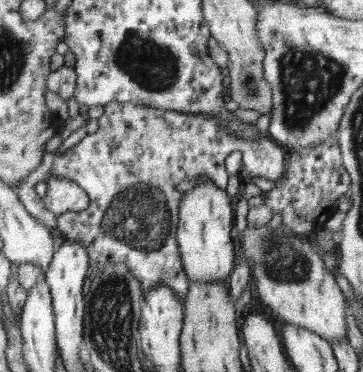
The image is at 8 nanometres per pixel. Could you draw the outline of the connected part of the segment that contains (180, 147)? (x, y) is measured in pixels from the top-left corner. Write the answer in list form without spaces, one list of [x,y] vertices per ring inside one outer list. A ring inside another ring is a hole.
[[[108,102],[104,106],[104,113],[98,118],[98,125],[98,129],[93,134],[86,135],[80,142],[54,158],[50,170],[53,171],[57,177],[61,177],[61,179],[71,179],[71,181],[83,187],[83,189],[87,191],[87,195],[89,195],[89,206],[87,206],[87,209],[83,210],[83,212],[68,213],[67,215],[63,214],[58,217],[59,230],[63,233],[65,240],[71,243],[77,242],[85,252],[87,252],[88,258],[92,263],[99,263],[99,268],[105,267],[106,265],[124,265],[129,270],[129,273],[133,274],[134,278],[138,281],[143,294],[160,285],[166,285],[175,296],[177,296],[179,304],[183,306],[186,302],[190,284],[182,268],[181,254],[176,238],[177,222],[179,222],[179,204],[181,204],[181,200],[183,200],[183,192],[177,190],[175,186],[177,186],[181,180],[191,180],[197,178],[197,176],[201,176],[201,174],[207,174],[221,190],[225,190],[228,179],[228,173],[225,171],[225,159],[235,151],[241,151],[243,153],[243,170],[250,176],[253,176],[253,178],[265,178],[265,180],[275,182],[285,174],[287,151],[272,138],[268,138],[265,135],[259,136],[259,140],[253,140],[253,142],[241,140],[241,138],[233,136],[233,132],[227,132],[227,130],[223,128],[223,124],[219,124],[219,120],[212,118],[211,114],[185,114],[185,112],[175,112],[175,110],[169,109],[159,110],[153,107],[137,105],[136,103]]]

